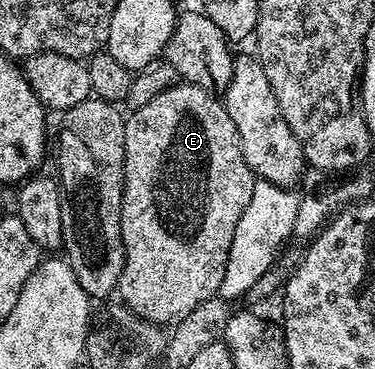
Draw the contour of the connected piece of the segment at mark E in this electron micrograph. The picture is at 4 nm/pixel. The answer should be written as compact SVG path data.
M178 81L155 101L136 108L125 121L125 188L121 232L125 264L119 284L120 302L139 318L175 325L195 305L214 298L223 285L235 225L251 201L255 176L243 157L235 121L214 92Z

